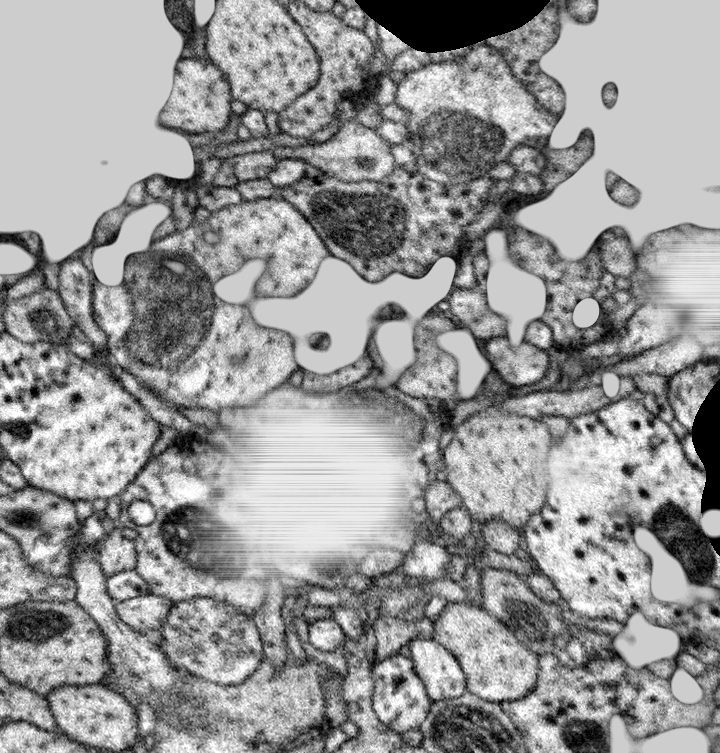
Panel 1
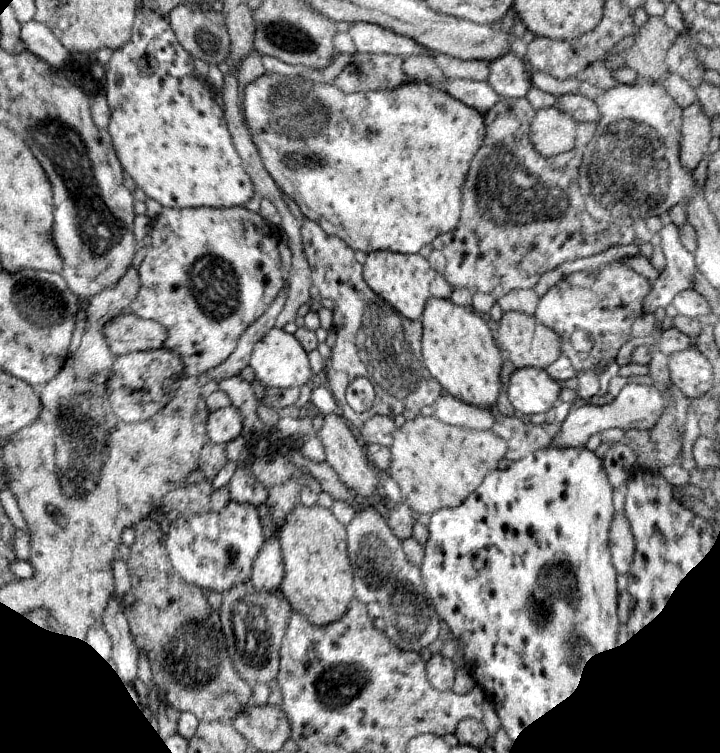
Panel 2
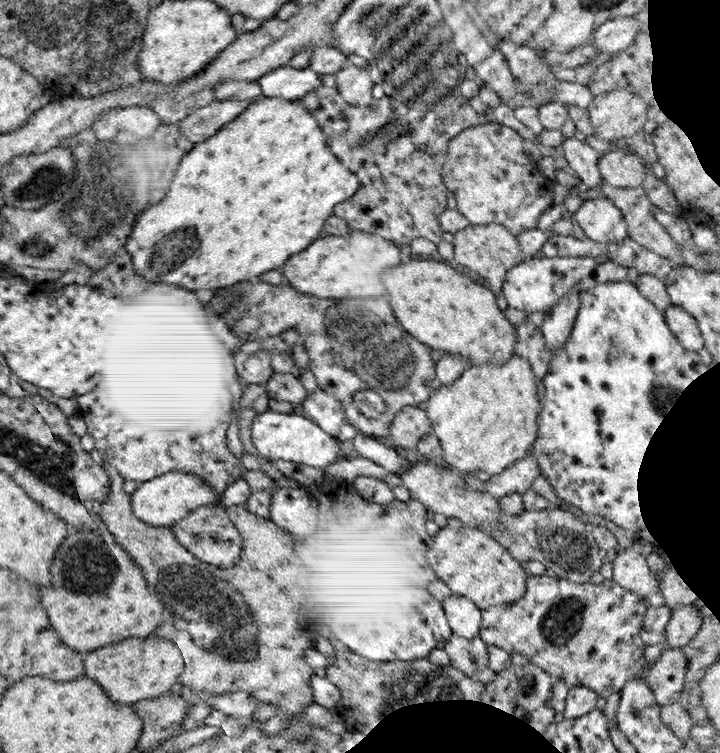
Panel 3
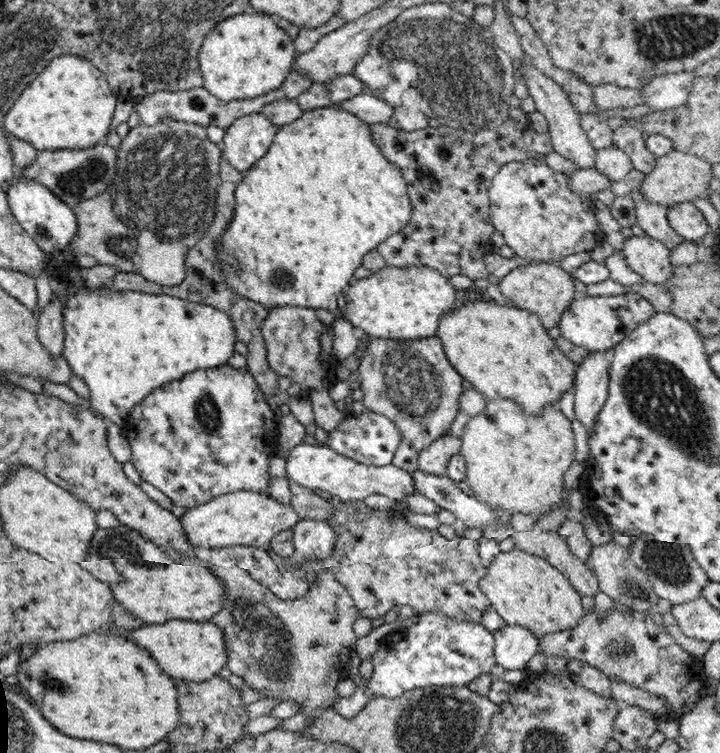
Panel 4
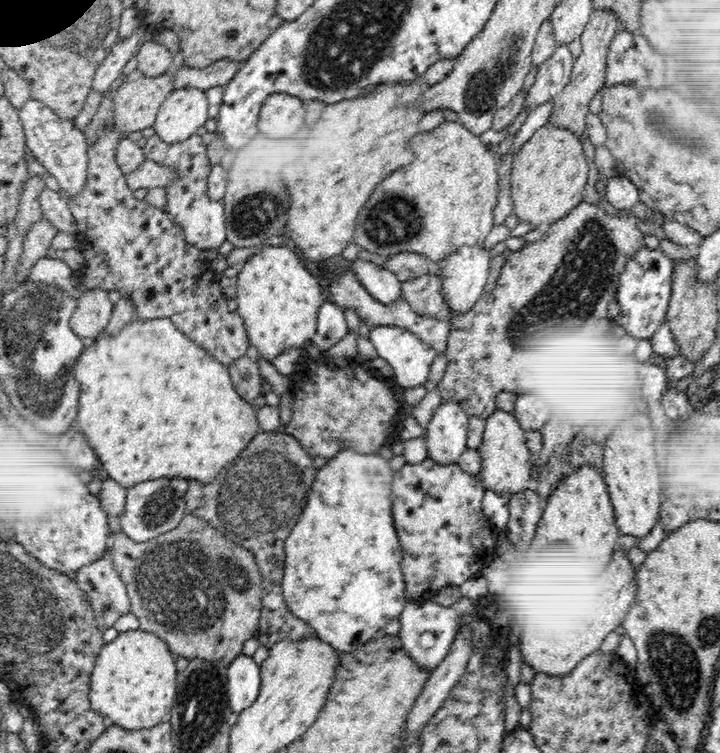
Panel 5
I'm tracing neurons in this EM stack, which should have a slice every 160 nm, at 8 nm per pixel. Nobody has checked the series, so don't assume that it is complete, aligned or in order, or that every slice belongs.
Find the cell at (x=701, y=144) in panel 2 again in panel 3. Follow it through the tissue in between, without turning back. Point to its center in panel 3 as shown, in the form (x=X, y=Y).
(x=492, y=68)

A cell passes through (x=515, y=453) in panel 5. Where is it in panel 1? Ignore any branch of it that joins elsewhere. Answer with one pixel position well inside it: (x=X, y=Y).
(x=143, y=613)

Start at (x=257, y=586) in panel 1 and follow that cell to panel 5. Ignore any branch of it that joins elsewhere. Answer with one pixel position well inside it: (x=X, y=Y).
(x=437, y=511)

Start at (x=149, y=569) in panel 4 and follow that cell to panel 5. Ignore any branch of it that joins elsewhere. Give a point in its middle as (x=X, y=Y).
(x=575, y=539)

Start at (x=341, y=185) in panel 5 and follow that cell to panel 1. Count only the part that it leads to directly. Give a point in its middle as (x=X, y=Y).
(x=424, y=353)

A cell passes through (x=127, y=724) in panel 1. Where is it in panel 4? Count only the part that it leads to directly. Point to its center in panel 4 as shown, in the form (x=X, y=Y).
(x=186, y=650)

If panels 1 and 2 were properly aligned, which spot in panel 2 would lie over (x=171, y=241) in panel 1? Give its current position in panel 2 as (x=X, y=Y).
(x=343, y=79)

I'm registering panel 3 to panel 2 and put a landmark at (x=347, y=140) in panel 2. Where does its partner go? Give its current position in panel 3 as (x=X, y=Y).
(x=187, y=212)

